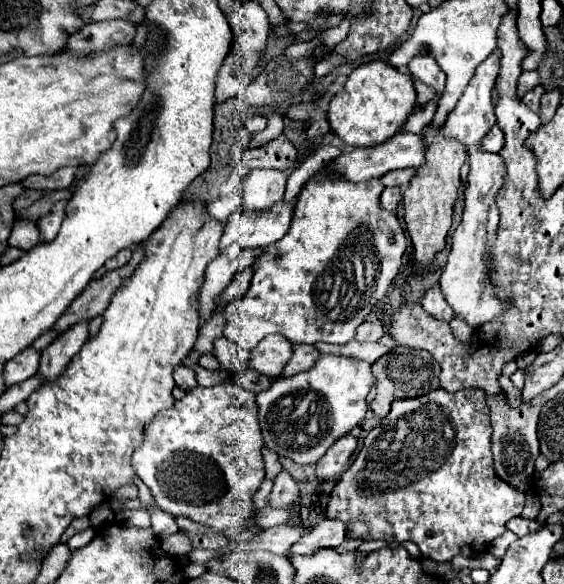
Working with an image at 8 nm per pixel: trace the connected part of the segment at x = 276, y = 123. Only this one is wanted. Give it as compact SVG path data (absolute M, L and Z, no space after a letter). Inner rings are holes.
M270 110L270 112L266 114L266 118L268 118L266 130L262 130L262 132L258 132L258 134L252 134L252 140L250 140L250 146L252 146L252 148L262 146L262 144L266 144L266 142L270 142L270 140L276 140L276 138L282 134L282 128L284 128L284 124L282 124L282 114L278 114L276 110Z

